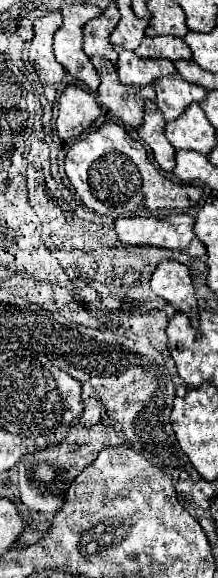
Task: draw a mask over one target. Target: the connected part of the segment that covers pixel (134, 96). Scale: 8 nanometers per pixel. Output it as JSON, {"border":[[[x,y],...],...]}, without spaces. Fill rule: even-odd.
{"border":[[[101,56],[91,58],[93,66],[99,72],[101,84],[97,88],[99,100],[107,106],[107,110],[117,116],[123,124],[137,128],[141,124],[141,112],[145,100],[155,100],[153,86],[125,86],[119,82],[115,66]]]}

